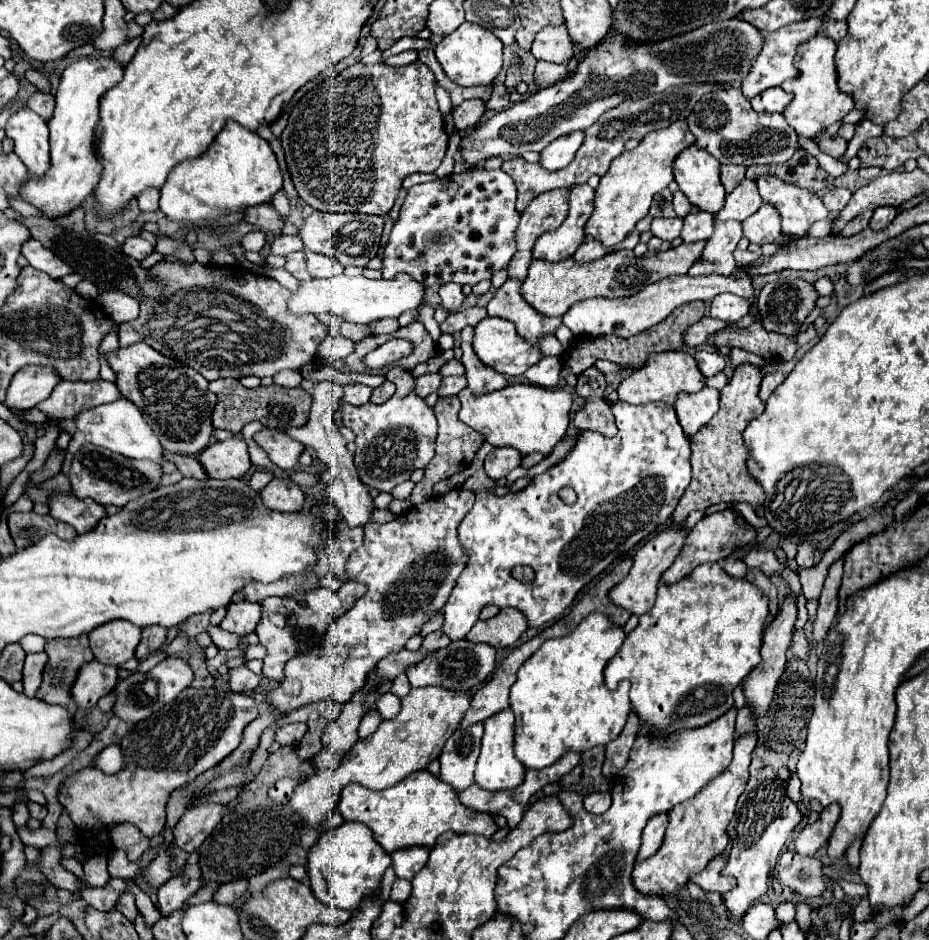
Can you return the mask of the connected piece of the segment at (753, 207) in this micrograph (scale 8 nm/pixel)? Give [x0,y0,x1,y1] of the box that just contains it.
[716,179,762,221]

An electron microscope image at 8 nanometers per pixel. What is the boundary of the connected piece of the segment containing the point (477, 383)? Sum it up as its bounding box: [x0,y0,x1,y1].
[462,327,506,393]

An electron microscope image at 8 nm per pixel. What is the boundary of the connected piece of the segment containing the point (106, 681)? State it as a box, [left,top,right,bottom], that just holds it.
[72,661,118,709]

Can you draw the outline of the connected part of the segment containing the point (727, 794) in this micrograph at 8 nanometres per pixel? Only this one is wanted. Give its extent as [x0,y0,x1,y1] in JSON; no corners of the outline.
[632,733,757,895]

